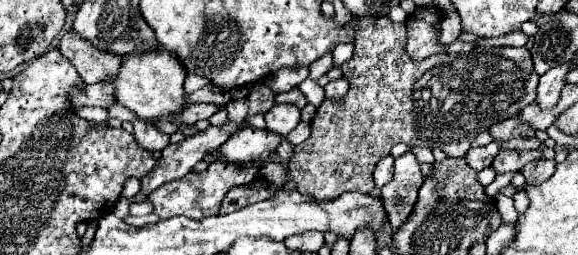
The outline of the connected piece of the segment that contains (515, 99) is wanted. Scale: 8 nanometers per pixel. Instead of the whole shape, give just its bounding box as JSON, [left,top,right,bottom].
[288,16,538,202]

